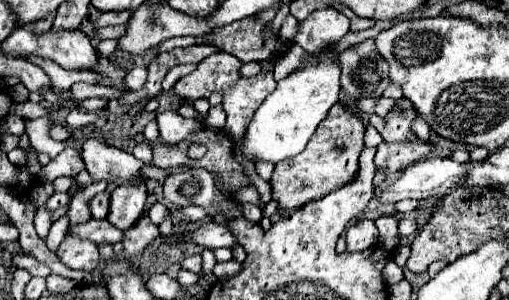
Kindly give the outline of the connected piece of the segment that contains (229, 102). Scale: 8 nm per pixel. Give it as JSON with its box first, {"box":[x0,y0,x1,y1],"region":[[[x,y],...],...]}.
{"box":[172,52,276,140],"region":[[[220,52],[220,54],[214,54],[214,56],[208,56],[204,58],[194,72],[190,72],[188,76],[180,78],[172,92],[176,96],[180,96],[182,100],[198,100],[198,98],[210,98],[210,94],[220,94],[222,96],[222,108],[228,116],[226,120],[226,126],[224,126],[224,132],[232,138],[232,140],[240,140],[244,130],[246,130],[246,124],[252,120],[254,112],[258,110],[258,106],[266,100],[268,94],[274,92],[276,88],[276,80],[274,76],[264,76],[264,74],[258,74],[258,76],[252,76],[252,78],[246,78],[240,74],[240,68],[242,68],[242,62],[232,56],[232,54],[226,54],[226,52]]]}

